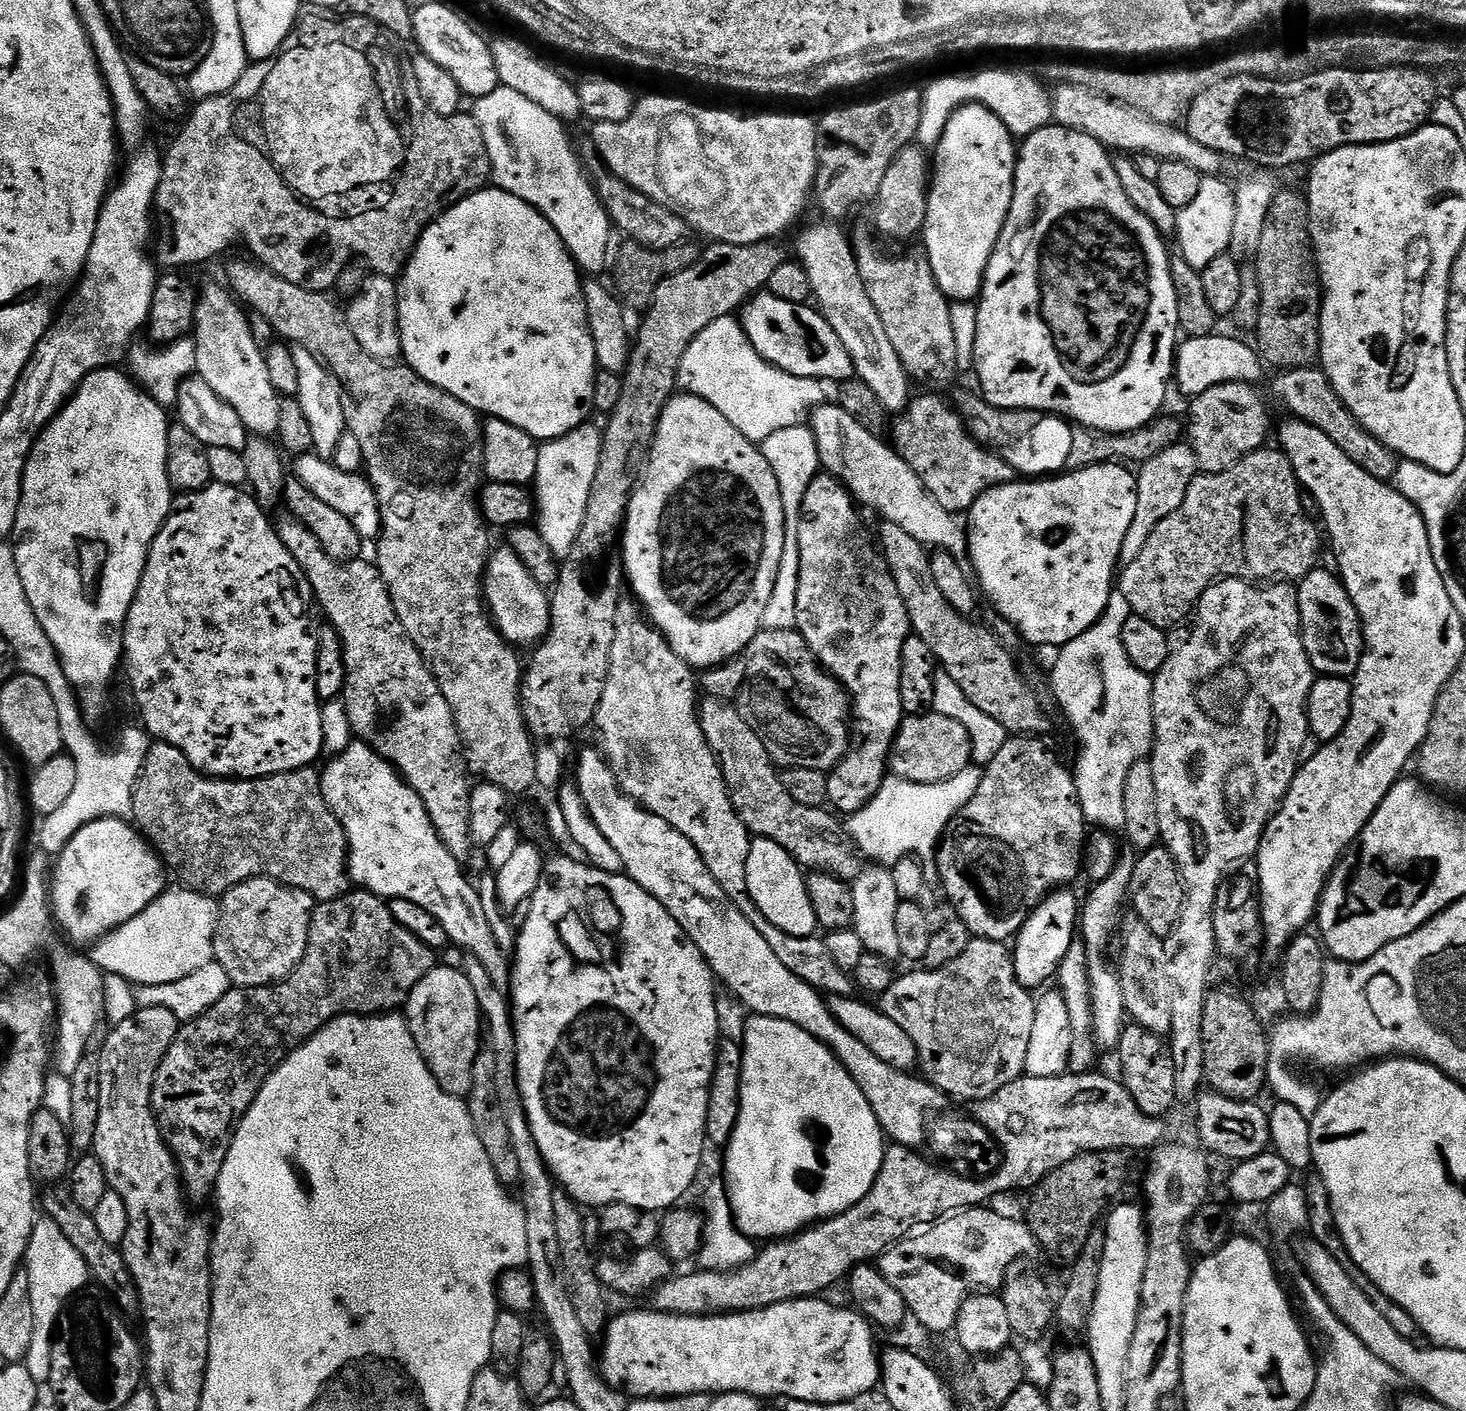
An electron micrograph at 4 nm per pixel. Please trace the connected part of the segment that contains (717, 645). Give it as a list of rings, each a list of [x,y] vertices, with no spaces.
[[[687,394],[673,395],[658,422],[646,471],[636,485],[632,501],[628,503],[628,516],[624,519],[622,537],[622,567],[627,587],[629,584],[633,594],[637,596],[633,597],[642,605],[649,621],[668,639],[668,645],[674,650],[674,654],[678,654],[678,658],[684,660],[689,668],[707,670],[723,664],[725,660],[739,657],[751,640],[762,631],[766,606],[774,594],[789,531],[788,524],[784,521],[784,499],[778,490],[778,478],[774,478],[774,470],[760,453],[759,447],[747,440],[741,432],[734,430],[734,426],[730,426],[730,422],[726,422],[726,418],[722,418],[722,414],[718,414],[718,410],[710,406],[710,402]]]

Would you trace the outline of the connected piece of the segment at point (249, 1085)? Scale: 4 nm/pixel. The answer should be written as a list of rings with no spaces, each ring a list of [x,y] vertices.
[[[349,890],[338,898],[317,903],[316,909],[312,912],[306,954],[298,967],[285,980],[281,980],[278,984],[269,984],[266,988],[229,987],[228,993],[218,1002],[214,1002],[214,1006],[207,1008],[200,1016],[195,1016],[194,1019],[181,1023],[180,1033],[174,1038],[170,1050],[166,1050],[166,1058],[158,1066],[158,1074],[154,1078],[152,1112],[156,1116],[166,1146],[172,1151],[172,1157],[176,1160],[176,1167],[180,1169],[180,1182],[184,1186],[185,1197],[195,1205],[194,1203],[200,1204],[207,1196],[209,1199],[215,1193],[218,1174],[222,1174],[226,1154],[230,1154],[232,1133],[239,1126],[240,1119],[252,1110],[252,1104],[255,1103],[256,1097],[259,1096],[264,1083],[270,1078],[270,1074],[295,1048],[300,1048],[315,1032],[322,1030],[331,1020],[336,1020],[340,1016],[379,1016],[381,1014],[392,1014],[403,1009],[414,990],[414,986],[418,986],[418,982],[422,982],[422,978],[426,978],[426,974],[437,967],[437,964],[437,953],[433,949],[427,948],[414,934],[410,934],[410,930],[398,926],[391,907],[381,897],[376,896],[373,892]]]

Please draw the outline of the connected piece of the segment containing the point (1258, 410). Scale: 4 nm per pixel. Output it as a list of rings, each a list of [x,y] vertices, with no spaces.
[[[1230,382],[1219,384],[1195,397],[1191,401],[1192,417],[1186,420],[1186,436],[1190,441],[1200,472],[1225,472],[1250,453],[1269,443],[1268,427],[1272,420],[1268,417],[1268,404],[1256,393],[1251,384]]]

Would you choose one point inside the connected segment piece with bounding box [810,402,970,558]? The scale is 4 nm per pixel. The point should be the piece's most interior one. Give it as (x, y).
(874, 473)

